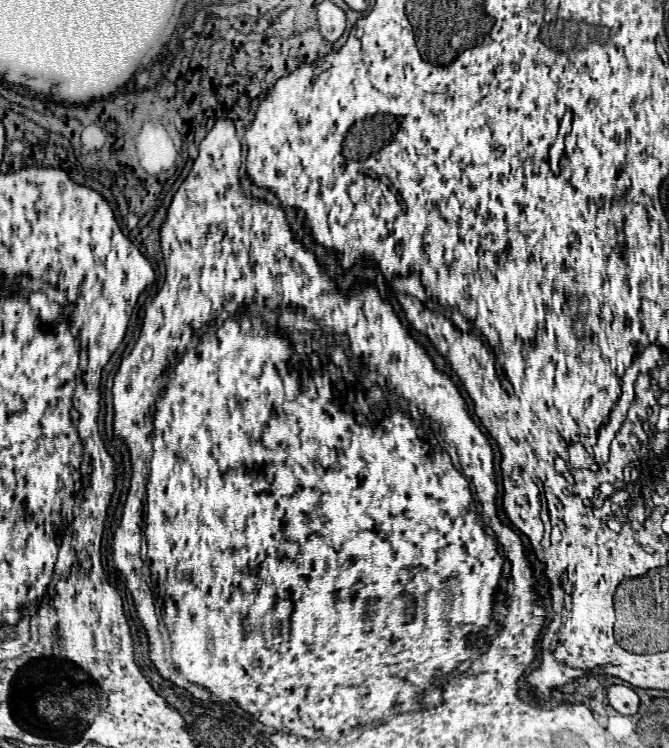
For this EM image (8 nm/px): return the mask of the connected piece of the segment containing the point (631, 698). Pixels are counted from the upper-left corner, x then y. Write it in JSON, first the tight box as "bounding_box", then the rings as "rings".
{"bounding_box":[606,685,640,715],"rings":[[[612,685],[606,689],[608,693],[608,701],[610,705],[622,713],[622,715],[636,715],[638,713],[638,707],[640,707],[640,699],[638,695],[634,693],[632,687],[626,687],[626,685]]]}

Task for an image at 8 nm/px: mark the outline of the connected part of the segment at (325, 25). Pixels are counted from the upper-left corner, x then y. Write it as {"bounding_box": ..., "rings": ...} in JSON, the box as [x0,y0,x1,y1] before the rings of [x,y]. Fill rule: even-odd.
{"bounding_box":[318,1,346,41],"rings":[[[322,1],[318,5],[318,27],[326,41],[336,41],[346,27],[346,17],[340,7],[336,7],[332,1]]]}

